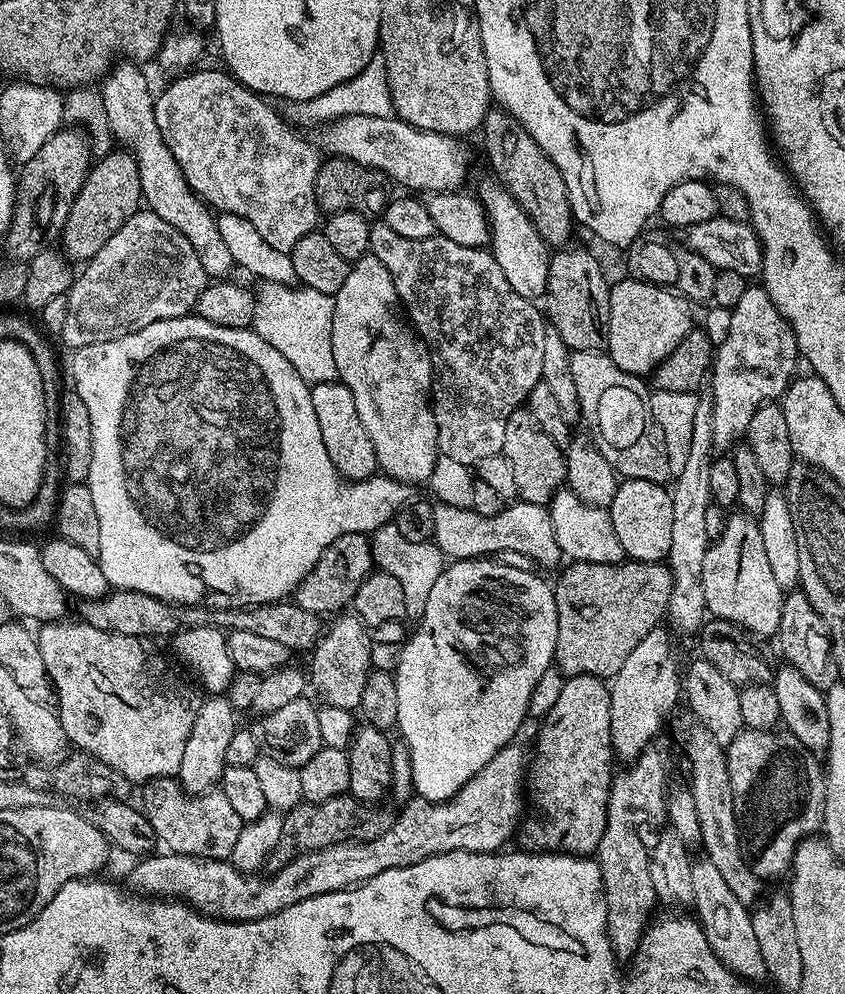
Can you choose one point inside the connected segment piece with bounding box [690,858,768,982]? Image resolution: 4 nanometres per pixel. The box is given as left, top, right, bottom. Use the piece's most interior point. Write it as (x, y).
(727, 922)

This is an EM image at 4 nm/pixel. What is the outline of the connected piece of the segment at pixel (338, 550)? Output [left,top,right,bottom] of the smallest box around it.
[294,532,373,614]

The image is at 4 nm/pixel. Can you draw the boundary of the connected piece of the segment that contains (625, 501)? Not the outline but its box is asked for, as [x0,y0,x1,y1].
[608,479,674,564]

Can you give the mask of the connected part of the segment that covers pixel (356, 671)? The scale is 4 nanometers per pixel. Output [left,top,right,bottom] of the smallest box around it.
[310,614,373,710]

